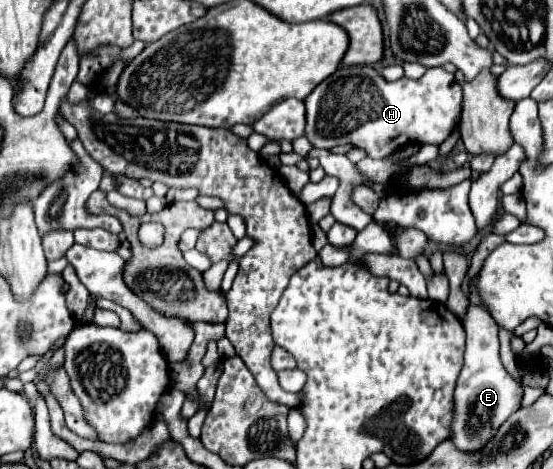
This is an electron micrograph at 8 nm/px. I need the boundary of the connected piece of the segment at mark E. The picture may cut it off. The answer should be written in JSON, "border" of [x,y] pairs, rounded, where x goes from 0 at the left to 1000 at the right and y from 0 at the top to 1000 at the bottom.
{"border":[[[848,650],[837,672],[837,693],[844,706],[844,744],[841,744],[841,783],[830,800],[823,829],[823,898],[819,898],[819,940],[830,957],[863,957],[884,940],[888,923],[942,868],[946,829],[942,821],[913,791],[902,765],[902,723],[899,689],[873,650]]]}

